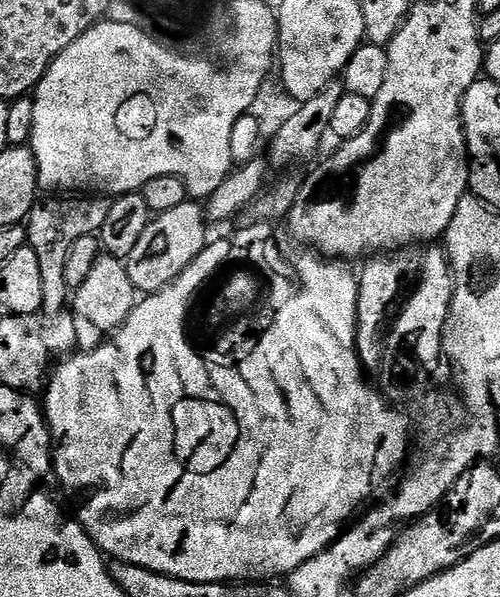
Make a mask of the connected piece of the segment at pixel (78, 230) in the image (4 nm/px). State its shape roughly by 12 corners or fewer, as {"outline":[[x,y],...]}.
{"outline":[[50,196],[28,219],[44,279],[41,313],[67,309],[64,266],[80,236],[98,234],[102,196]]}

